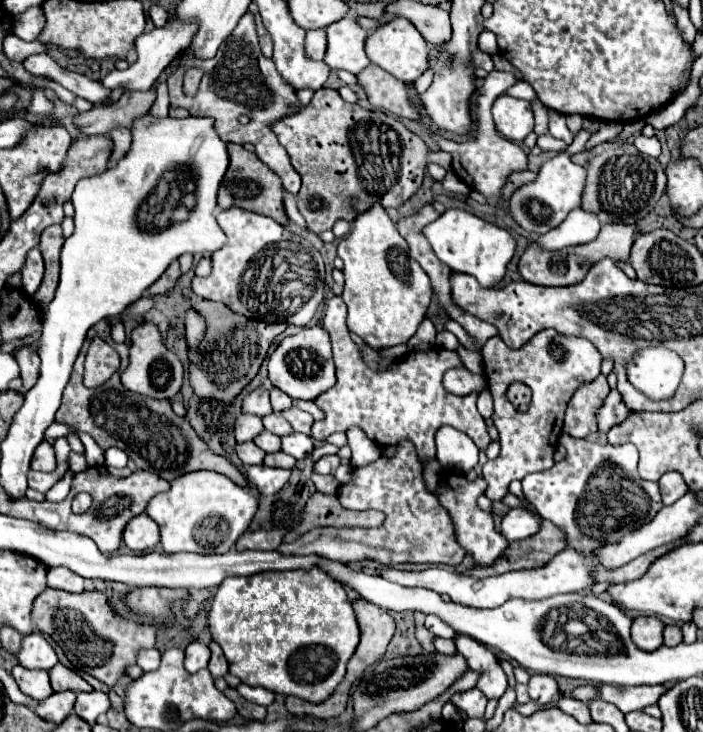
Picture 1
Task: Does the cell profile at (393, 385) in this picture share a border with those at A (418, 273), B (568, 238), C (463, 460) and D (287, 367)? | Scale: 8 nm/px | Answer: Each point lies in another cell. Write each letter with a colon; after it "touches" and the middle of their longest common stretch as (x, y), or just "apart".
A: touches (346, 313)
B: apart
C: touches (457, 430)
D: touches (332, 359)

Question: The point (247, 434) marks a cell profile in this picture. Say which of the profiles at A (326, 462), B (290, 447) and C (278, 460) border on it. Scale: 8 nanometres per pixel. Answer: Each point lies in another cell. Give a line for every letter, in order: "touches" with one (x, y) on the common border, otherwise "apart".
A: apart
B: apart
C: apart

